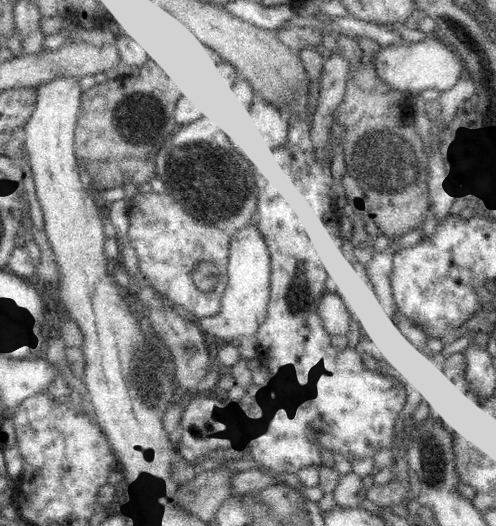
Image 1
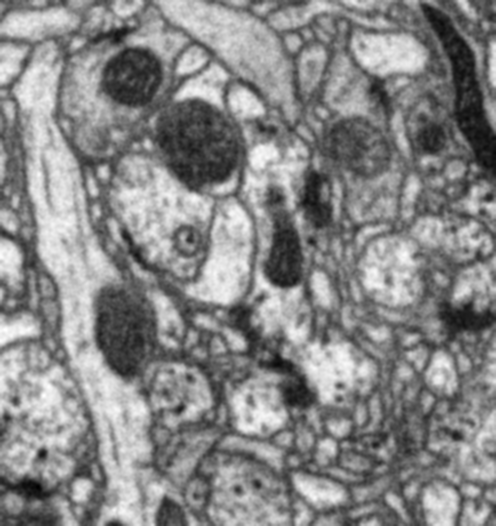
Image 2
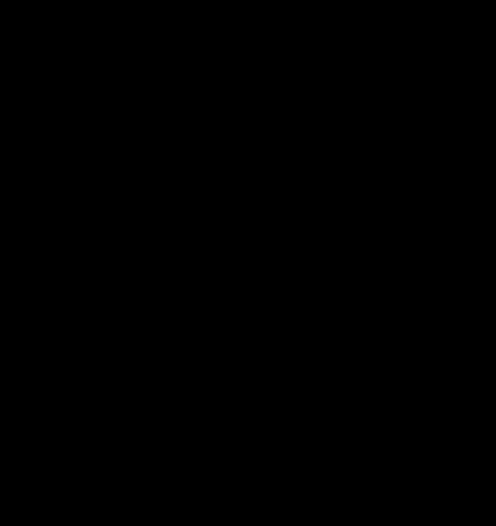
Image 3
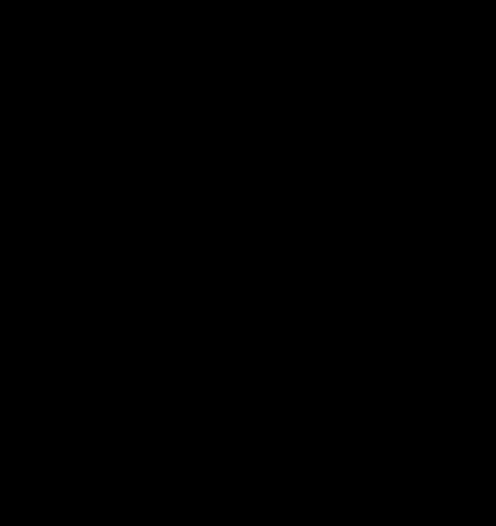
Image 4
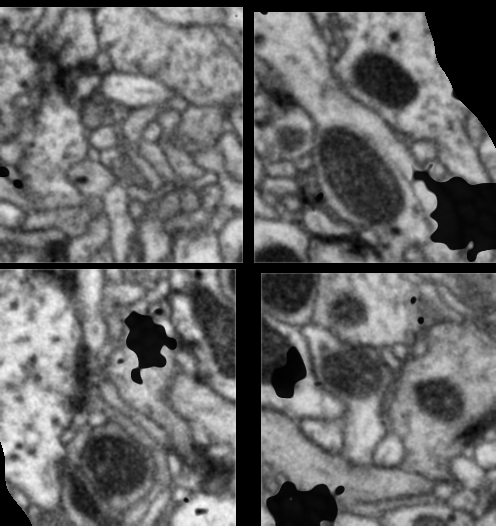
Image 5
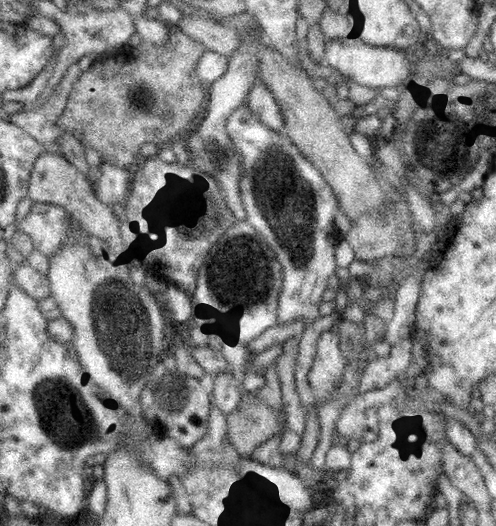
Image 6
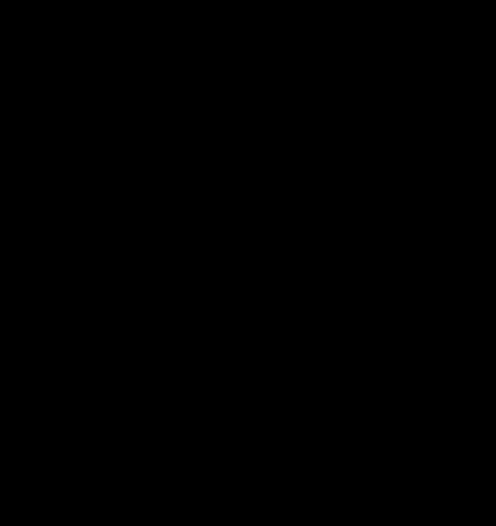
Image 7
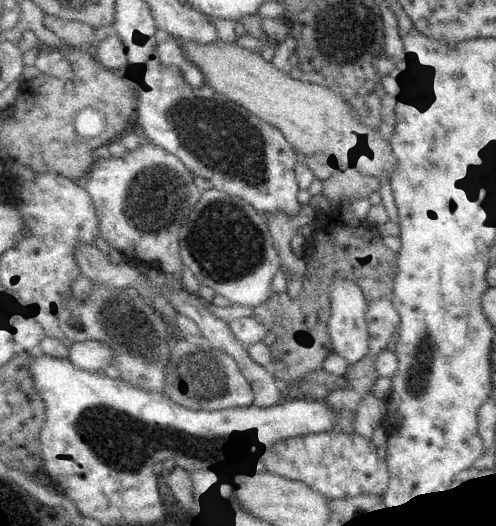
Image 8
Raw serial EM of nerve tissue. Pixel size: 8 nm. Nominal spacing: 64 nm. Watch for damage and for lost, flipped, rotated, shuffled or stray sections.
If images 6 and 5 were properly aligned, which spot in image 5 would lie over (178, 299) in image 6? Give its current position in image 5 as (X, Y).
(322, 229)

